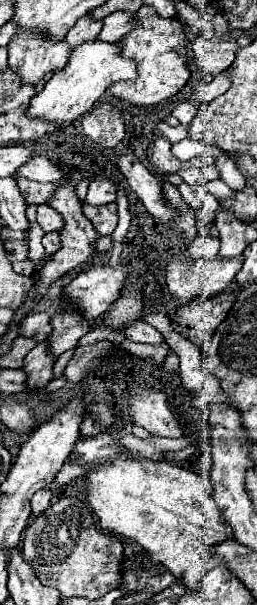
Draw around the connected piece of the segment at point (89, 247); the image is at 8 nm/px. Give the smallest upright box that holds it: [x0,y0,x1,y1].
[22,183,98,313]

